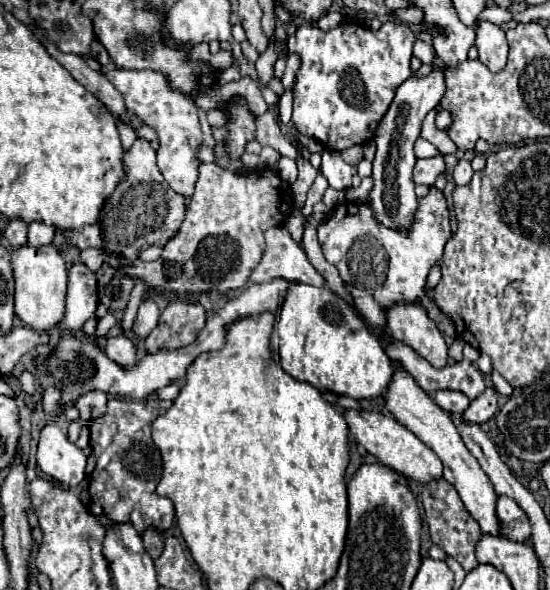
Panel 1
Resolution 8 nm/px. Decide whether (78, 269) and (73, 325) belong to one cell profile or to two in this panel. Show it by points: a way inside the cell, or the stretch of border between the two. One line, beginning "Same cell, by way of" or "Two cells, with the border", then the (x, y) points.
Same cell, by way of (79, 296)

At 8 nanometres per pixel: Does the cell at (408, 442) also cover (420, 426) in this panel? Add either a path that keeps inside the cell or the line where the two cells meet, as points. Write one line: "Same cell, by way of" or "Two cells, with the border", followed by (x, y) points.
Two cells, with the border (386, 412), (394, 416), (398, 423), (410, 429), (420, 441), (423, 441), (438, 455), (443, 463), (443, 478)

